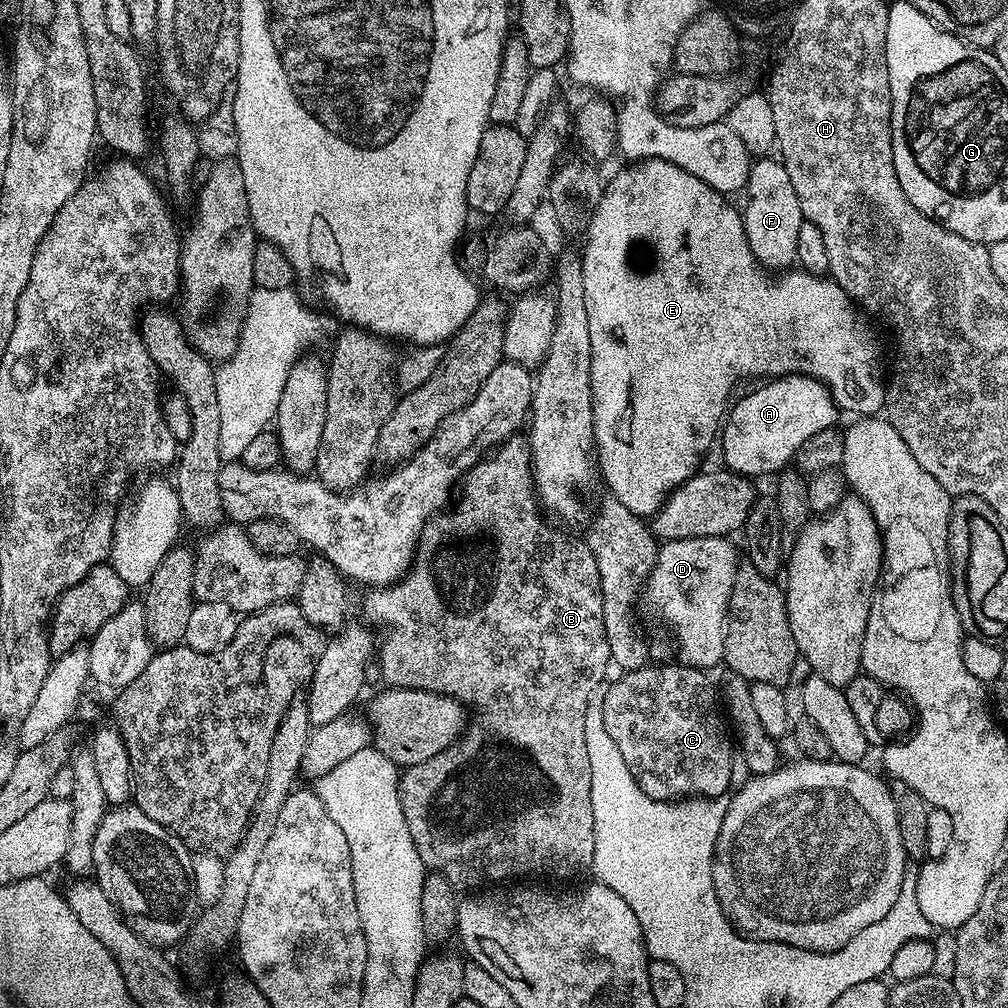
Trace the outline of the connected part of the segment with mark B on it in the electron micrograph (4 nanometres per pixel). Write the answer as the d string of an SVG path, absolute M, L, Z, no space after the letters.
M523 435L512 436L499 445L495 454L481 459L463 477L463 488L464 497L457 502L456 508L449 507L433 516L420 531L420 543L416 546L416 555L406 575L394 584L371 589L364 600L364 616L369 620L367 623L378 624L384 631L384 637L381 640L379 637L378 640L378 664L380 660L380 672L385 680L383 683L394 688L417 688L452 696L474 713L470 727L455 744L442 750L442 754L434 754L434 758L426 762L403 769L400 778L402 814L406 814L410 838L414 838L414 846L425 869L440 872L457 890L500 886L505 882L519 881L516 880L519 876L553 876L556 880L568 880L579 872L587 873L594 858L594 806L592 760L588 757L588 718L593 707L592 695L600 683L605 683L604 675L612 664L606 638L606 622L602 622L602 586L598 566L587 543L571 544L568 540L548 540L544 533L545 517L532 483L532 457L528 455L528 442Z

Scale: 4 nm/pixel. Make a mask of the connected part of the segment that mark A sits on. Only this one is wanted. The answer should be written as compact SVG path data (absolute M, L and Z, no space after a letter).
M809 376L772 378L756 387L760 386L761 388L746 393L740 401L737 399L729 407L718 436L718 449L720 448L721 454L724 455L723 467L727 471L749 478L768 475L771 477L785 471L795 461L796 452L802 446L802 442L810 442L810 438L814 438L814 434L822 434L822 430L836 428L836 419L841 419L842 416L828 392L828 387Z

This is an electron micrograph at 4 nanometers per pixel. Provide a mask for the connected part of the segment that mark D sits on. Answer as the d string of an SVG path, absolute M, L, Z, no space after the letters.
M695 536L685 540L670 540L659 545L656 565L648 575L646 600L648 604L672 627L676 644L680 647L679 659L690 668L712 670L724 658L726 634L728 633L728 603L734 590L736 570L740 567L741 557L736 557L736 548L727 536Z

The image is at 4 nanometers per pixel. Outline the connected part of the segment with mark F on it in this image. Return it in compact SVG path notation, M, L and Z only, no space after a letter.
M760 158L749 167L746 193L748 201L742 204L746 242L761 266L769 270L788 270L796 264L798 230L806 223L798 194L790 183L783 163L776 158Z

